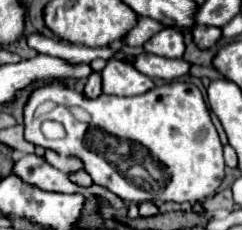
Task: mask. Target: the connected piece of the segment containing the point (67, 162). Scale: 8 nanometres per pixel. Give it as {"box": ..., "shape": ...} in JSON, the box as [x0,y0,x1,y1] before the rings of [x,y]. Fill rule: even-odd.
{"box":[46,151,82,173],"shape":[[[46,151],[46,161],[48,163],[52,163],[56,169],[60,169],[62,173],[72,173],[72,171],[78,171],[78,169],[82,169],[82,163],[80,163],[80,159],[76,159],[76,157],[62,157],[62,155],[56,155],[56,151]]]}

